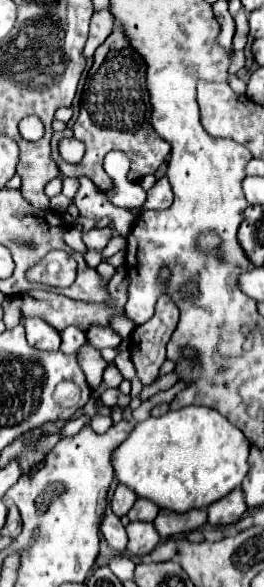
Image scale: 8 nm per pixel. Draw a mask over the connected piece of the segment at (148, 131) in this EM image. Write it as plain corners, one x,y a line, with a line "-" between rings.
115,23
113,33
107,37
107,41
95,51
95,61
87,77
87,89
83,91
83,107
87,111
85,115
79,115
77,123
71,127
73,137
83,141
87,151
81,163
71,165
57,157
57,165
63,175
75,177
85,175
89,177
97,189
107,191
111,189
111,177
103,171
103,157
111,149
119,149
129,155
131,159
131,171
129,181
137,181
143,175
155,173
159,165
169,155
169,143
161,139
153,125
151,125
151,101
147,91
147,79
145,79
145,61
139,57
139,53
131,47
125,29
121,23

